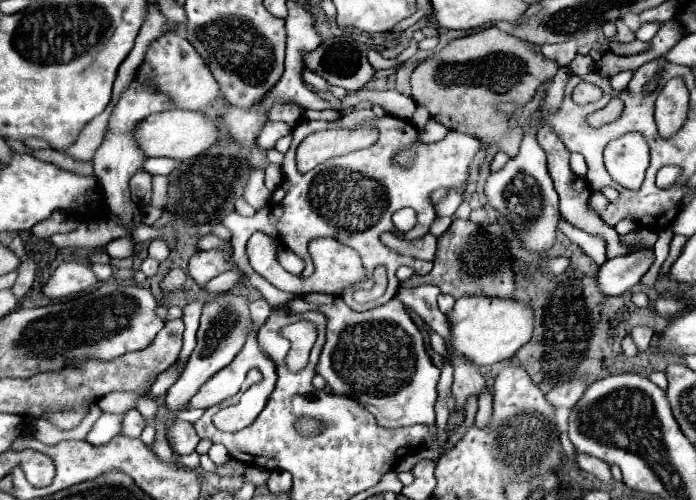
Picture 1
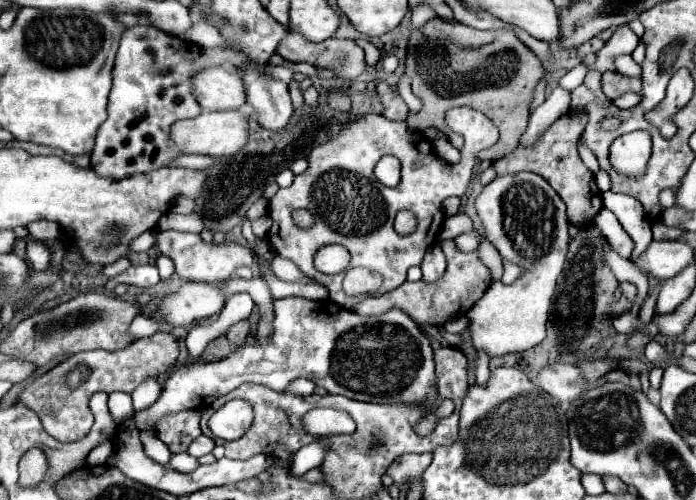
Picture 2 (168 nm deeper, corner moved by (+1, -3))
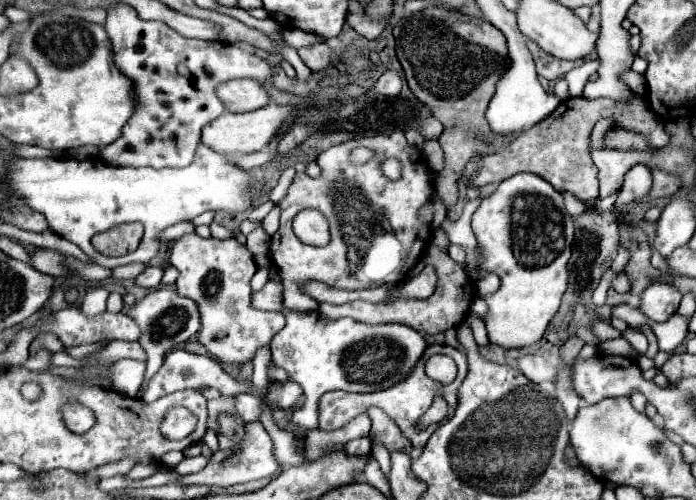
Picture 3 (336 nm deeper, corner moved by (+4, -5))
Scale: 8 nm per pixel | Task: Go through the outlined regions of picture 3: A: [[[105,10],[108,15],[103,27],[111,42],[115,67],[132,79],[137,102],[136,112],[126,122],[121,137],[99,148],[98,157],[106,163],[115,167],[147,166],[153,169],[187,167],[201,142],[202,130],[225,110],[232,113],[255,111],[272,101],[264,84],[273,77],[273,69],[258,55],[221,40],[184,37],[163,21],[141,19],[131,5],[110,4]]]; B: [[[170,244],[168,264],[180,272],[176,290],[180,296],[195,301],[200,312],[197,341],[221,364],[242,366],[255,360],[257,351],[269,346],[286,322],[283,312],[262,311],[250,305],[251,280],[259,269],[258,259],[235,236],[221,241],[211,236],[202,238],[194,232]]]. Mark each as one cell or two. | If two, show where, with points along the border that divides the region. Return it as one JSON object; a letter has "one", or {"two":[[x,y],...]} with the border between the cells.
{"A":{"two":[[263,84],[255,78],[248,77],[223,82],[216,89],[216,94],[225,109]]},"B":"one"}

